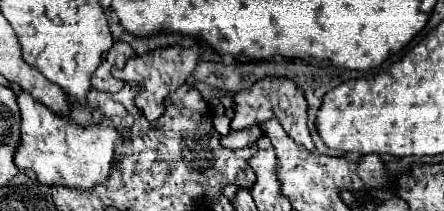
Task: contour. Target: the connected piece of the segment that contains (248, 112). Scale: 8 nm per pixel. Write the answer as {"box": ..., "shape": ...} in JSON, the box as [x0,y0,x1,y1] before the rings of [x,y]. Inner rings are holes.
{"box":[231,78,315,152],"shape":[[[263,78],[257,84],[253,84],[251,88],[237,92],[235,96],[235,118],[231,120],[231,130],[243,130],[247,126],[277,118],[279,124],[287,130],[287,134],[299,142],[301,146],[305,146],[309,152],[315,150],[309,130],[307,130],[307,100],[303,96],[303,90],[297,88],[297,84],[293,80],[287,78]]]}

